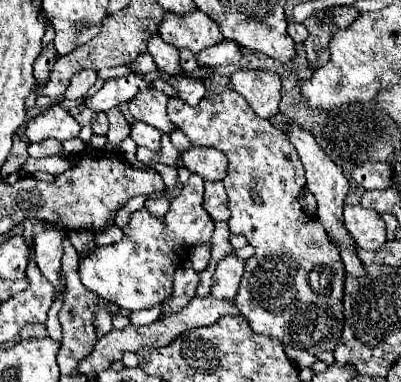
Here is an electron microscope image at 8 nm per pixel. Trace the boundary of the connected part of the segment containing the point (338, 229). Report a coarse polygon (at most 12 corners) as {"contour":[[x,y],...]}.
{"contour":[[292,123],[284,135],[306,169],[316,217],[348,275],[366,269],[342,219],[350,181],[312,133]]}

